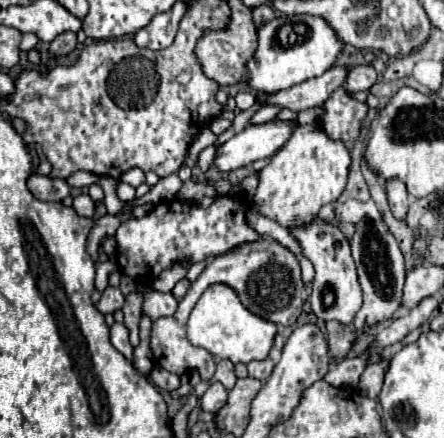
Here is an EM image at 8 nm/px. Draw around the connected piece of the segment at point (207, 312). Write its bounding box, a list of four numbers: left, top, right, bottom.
[186,286,276,364]

